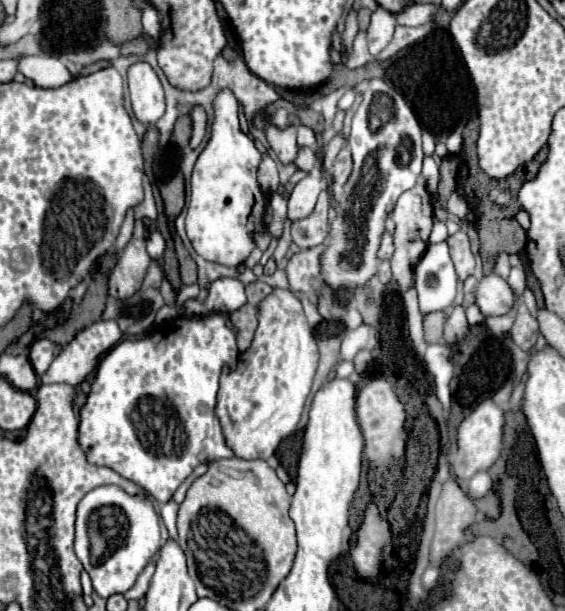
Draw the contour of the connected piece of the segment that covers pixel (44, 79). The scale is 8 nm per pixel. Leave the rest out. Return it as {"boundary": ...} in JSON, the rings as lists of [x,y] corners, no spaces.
{"boundary":[[[51,55],[23,57],[17,63],[17,71],[31,79],[37,87],[61,87],[73,79],[59,57]]]}

